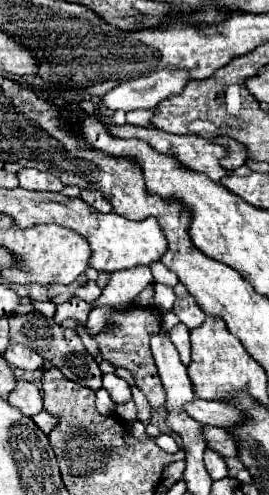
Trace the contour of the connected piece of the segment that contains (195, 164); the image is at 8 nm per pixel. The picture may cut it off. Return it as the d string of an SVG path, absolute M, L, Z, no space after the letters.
M106 125L108 131L116 137L122 137L122 139L130 139L130 137L136 137L136 139L142 139L146 143L150 143L158 153L164 153L164 155L172 155L176 157L182 165L186 165L188 169L192 171L200 171L200 173L206 173L212 181L220 181L222 177L228 175L228 171L220 165L220 161L228 155L228 147L224 145L216 145L216 143L210 143L202 137L196 137L196 135L172 135L172 133L164 133L156 127L136 127L136 125L122 125L122 127L114 127L114 125Z

